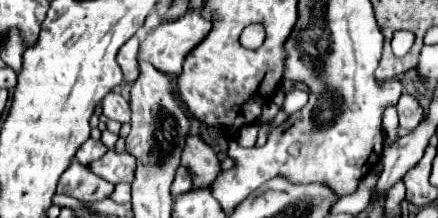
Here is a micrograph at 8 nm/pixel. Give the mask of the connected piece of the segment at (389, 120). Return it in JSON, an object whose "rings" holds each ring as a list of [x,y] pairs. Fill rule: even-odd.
{"rings":[[[388,107],[382,115],[382,123],[384,123],[384,135],[386,135],[386,143],[394,143],[398,139],[396,135],[396,129],[398,129],[398,113],[396,113],[396,107]]]}

